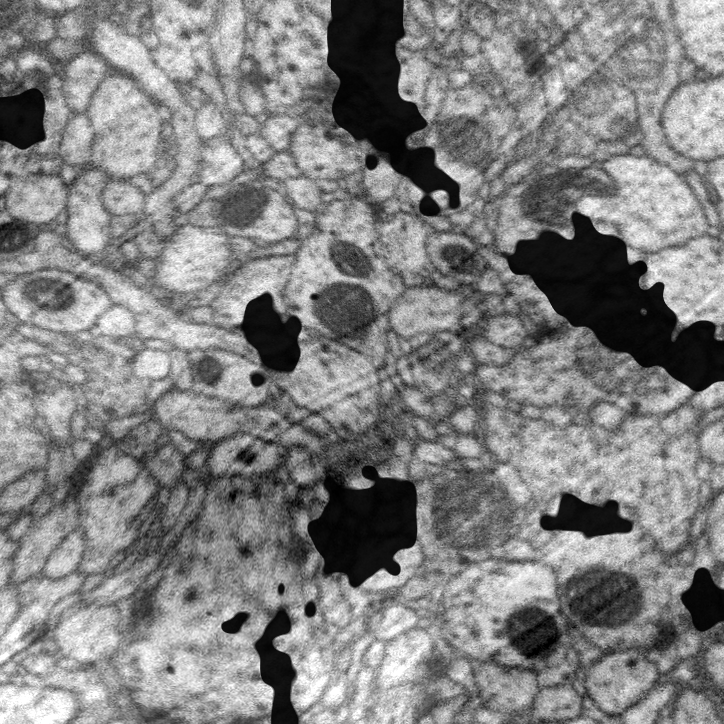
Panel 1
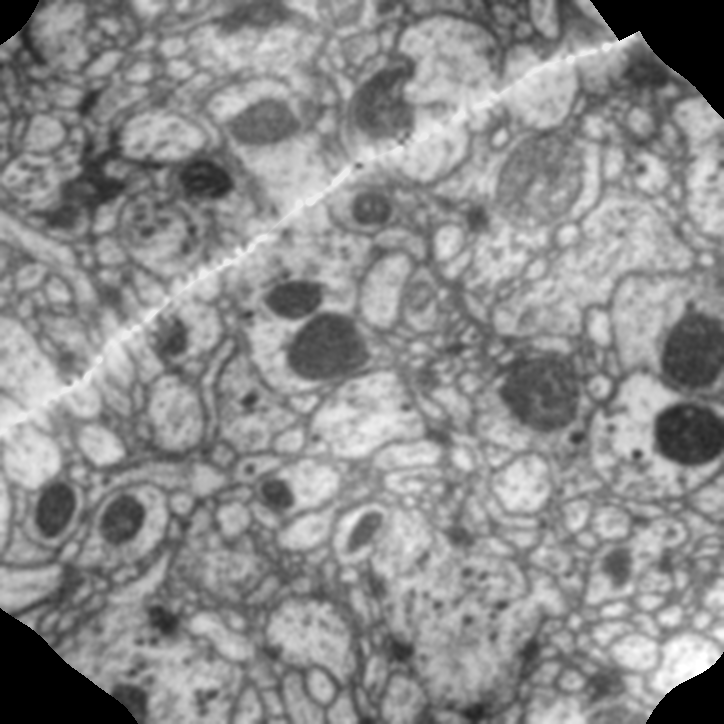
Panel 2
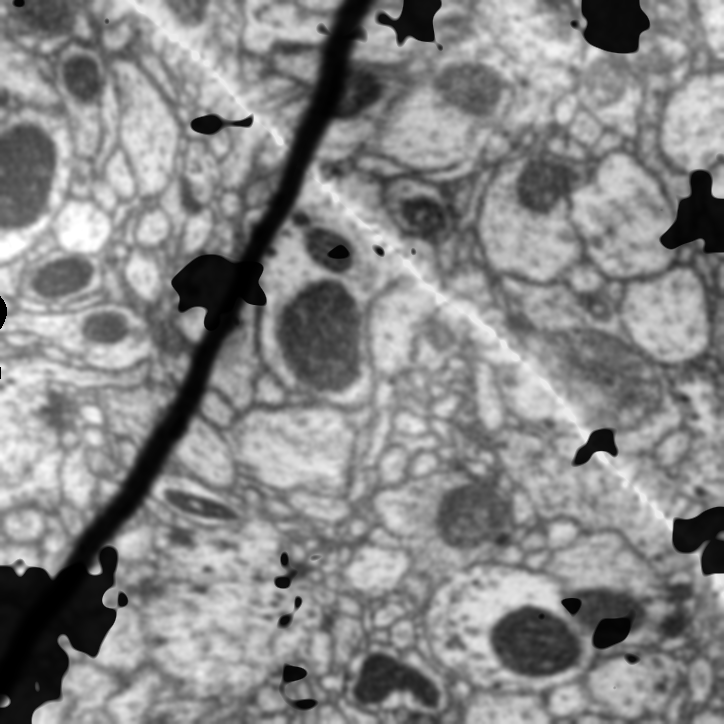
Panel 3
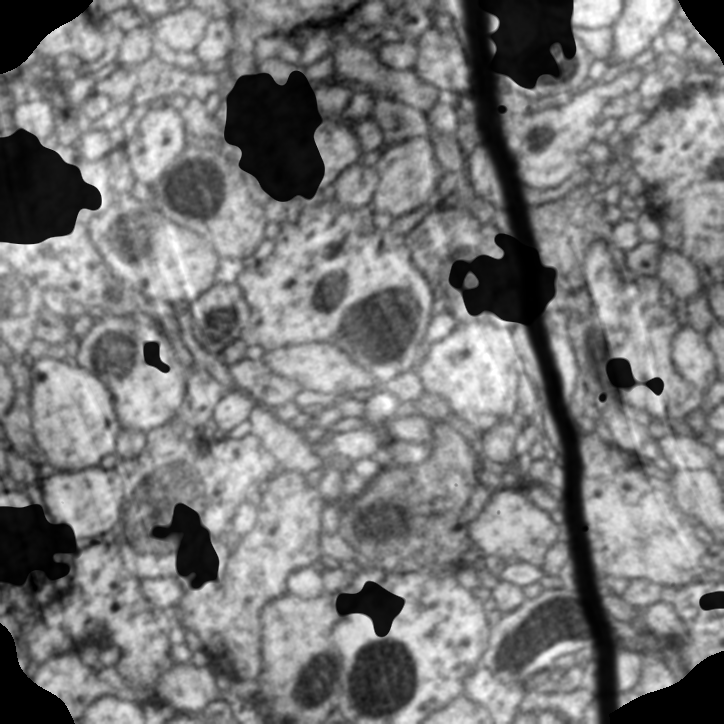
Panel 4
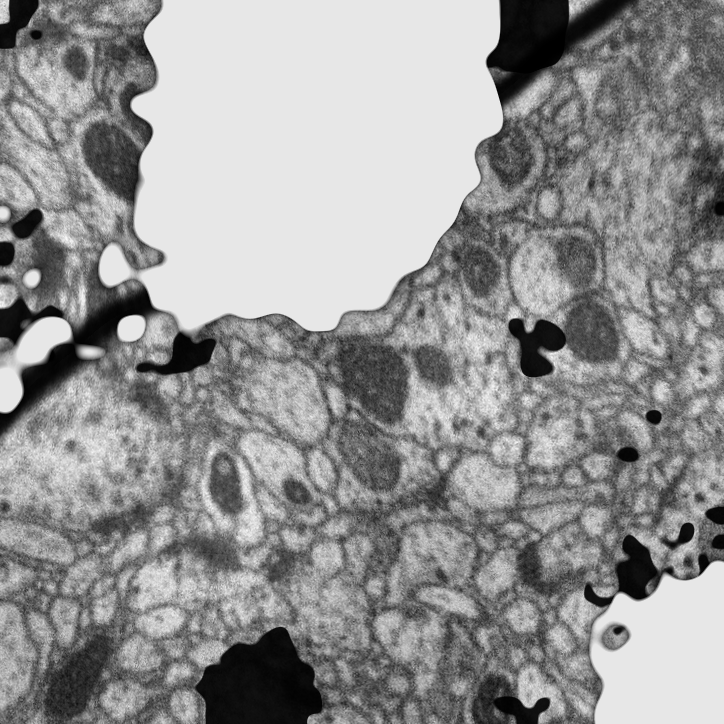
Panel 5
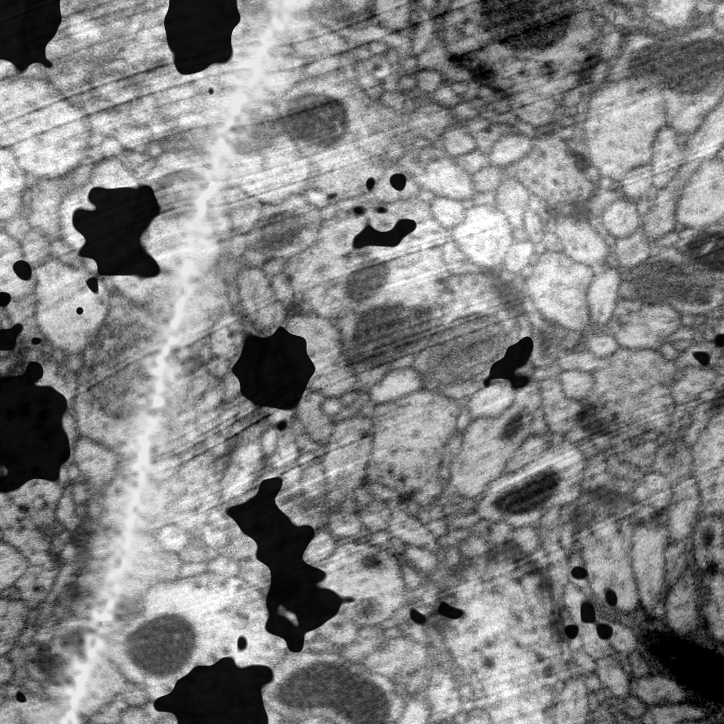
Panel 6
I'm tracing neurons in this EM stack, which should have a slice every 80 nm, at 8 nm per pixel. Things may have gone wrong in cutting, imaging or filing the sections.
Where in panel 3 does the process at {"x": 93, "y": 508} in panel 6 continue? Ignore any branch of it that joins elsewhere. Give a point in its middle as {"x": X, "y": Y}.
{"x": 673, "y": 448}

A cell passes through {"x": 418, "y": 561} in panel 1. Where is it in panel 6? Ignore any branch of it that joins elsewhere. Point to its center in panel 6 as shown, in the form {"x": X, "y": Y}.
{"x": 363, "y": 581}

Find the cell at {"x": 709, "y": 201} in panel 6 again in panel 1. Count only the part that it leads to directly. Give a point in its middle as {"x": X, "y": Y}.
{"x": 40, "y": 199}

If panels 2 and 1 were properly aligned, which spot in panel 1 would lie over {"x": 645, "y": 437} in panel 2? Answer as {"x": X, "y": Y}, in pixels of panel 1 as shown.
{"x": 503, "y": 603}

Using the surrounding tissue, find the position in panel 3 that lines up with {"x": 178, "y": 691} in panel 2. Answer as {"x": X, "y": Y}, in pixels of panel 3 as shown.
{"x": 5, "y": 449}

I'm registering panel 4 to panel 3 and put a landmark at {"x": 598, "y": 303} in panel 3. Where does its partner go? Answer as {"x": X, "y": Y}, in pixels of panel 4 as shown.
{"x": 128, "y": 461}

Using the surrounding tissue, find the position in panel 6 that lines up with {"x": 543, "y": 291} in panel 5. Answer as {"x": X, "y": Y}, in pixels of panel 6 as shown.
{"x": 286, "y": 167}

